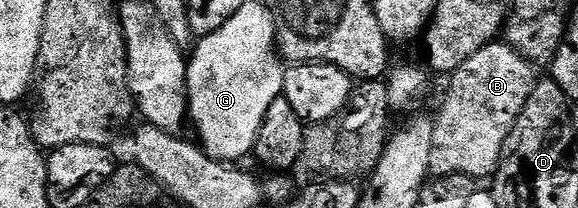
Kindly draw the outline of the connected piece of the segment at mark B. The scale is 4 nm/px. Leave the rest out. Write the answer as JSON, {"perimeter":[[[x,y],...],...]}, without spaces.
{"perimeter":[[[505,41],[487,43],[485,49],[477,49],[461,69],[451,72],[447,87],[447,96],[439,107],[439,116],[434,116],[433,141],[429,153],[429,169],[432,176],[437,175],[469,175],[476,181],[494,176],[499,159],[502,157],[502,147],[509,137],[518,115],[527,107],[529,95],[537,82],[536,68],[528,59],[521,57]]]}

